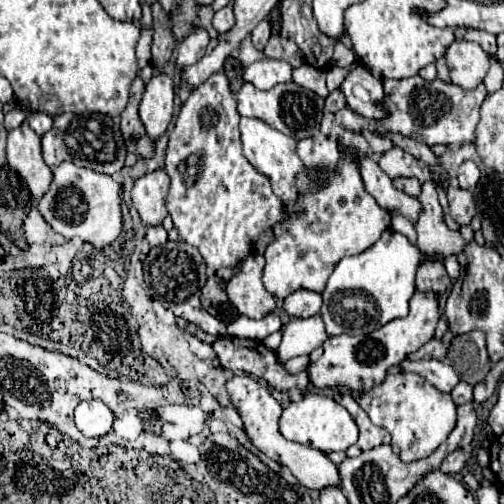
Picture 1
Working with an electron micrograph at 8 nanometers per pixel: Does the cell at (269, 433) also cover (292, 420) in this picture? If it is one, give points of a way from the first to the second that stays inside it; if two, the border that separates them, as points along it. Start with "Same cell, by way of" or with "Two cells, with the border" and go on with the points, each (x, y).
Two cells, with the border (283, 407), (282, 416), (279, 420), (280, 433), (290, 441), (314, 447), (314, 449), (327, 454)

